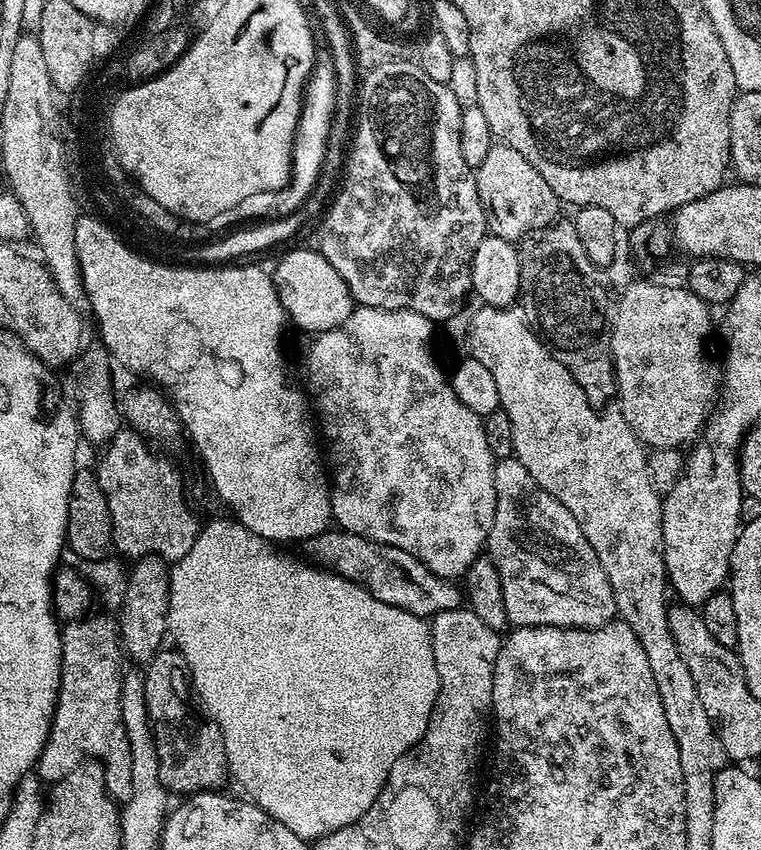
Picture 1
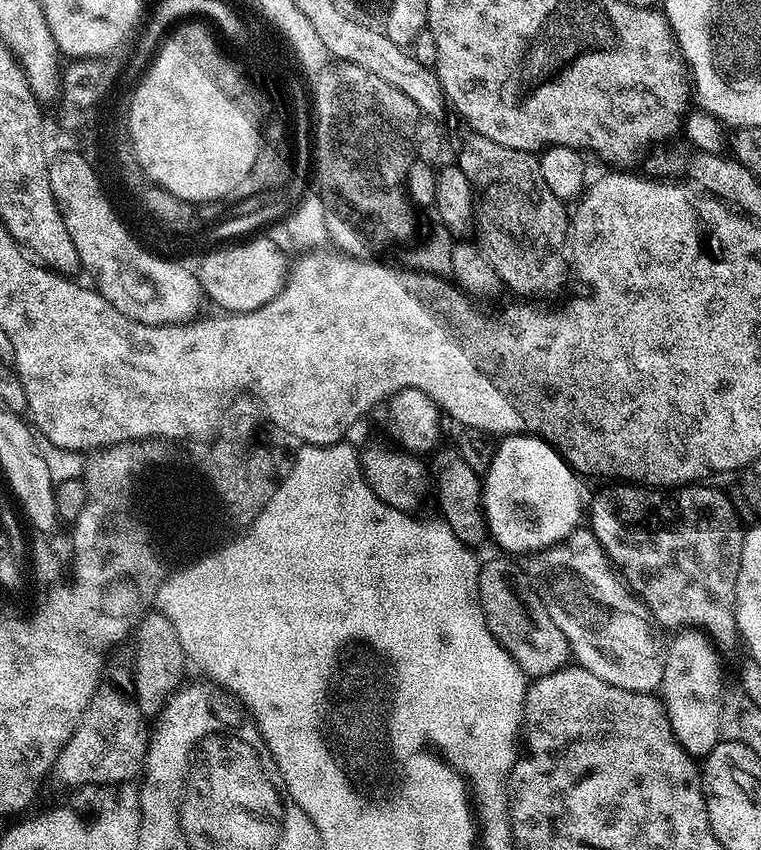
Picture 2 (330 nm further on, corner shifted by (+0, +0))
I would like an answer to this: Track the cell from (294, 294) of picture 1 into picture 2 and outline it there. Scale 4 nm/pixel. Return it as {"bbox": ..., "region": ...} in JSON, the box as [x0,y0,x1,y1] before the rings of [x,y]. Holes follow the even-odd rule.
{"bbox":[198,235,290,314],"region":[[[262,235],[229,243],[229,248],[216,248],[201,262],[198,267],[201,289],[209,301],[213,300],[220,307],[217,309],[228,314],[253,312],[266,306],[266,302],[273,300],[284,289],[290,260],[284,257],[283,250],[274,241]]]}

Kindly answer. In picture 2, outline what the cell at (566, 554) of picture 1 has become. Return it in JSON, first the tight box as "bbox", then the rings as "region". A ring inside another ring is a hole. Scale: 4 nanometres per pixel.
{"bbox":[524,526,666,693],"region":[[[581,526],[549,548],[531,553],[524,564],[524,572],[532,579],[536,587],[536,596],[544,607],[544,616],[566,634],[566,642],[579,667],[590,670],[590,674],[598,674],[606,682],[614,686],[622,686],[624,690],[655,693],[664,677],[666,648],[656,637],[657,625],[649,614],[647,606],[640,597],[624,583],[619,572],[612,567],[612,561],[604,553],[604,547],[598,538],[587,527]]]}

